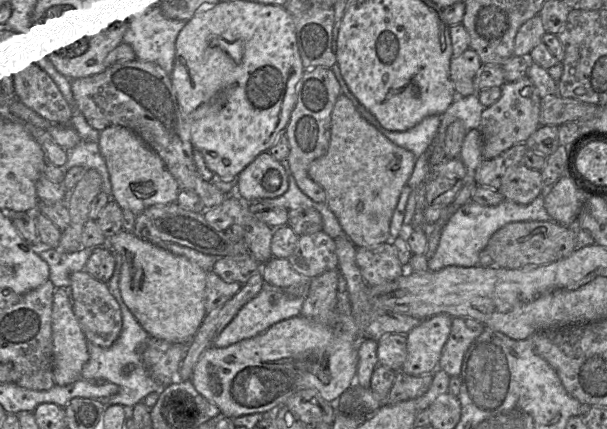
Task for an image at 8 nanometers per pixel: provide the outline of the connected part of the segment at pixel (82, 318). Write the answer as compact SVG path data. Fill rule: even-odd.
M85 270L74 272L69 294L74 314L88 342L108 348L117 340L122 330L122 312L117 300L110 293L106 283L99 281Z

